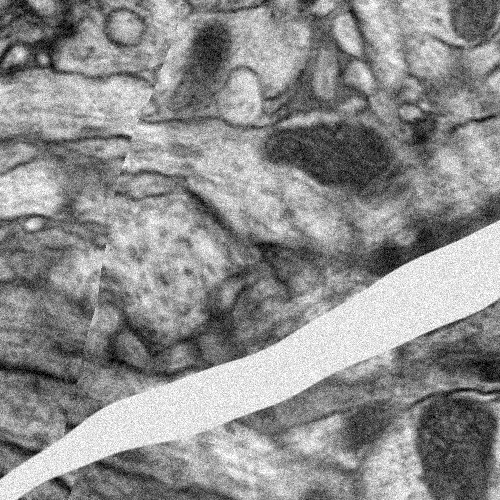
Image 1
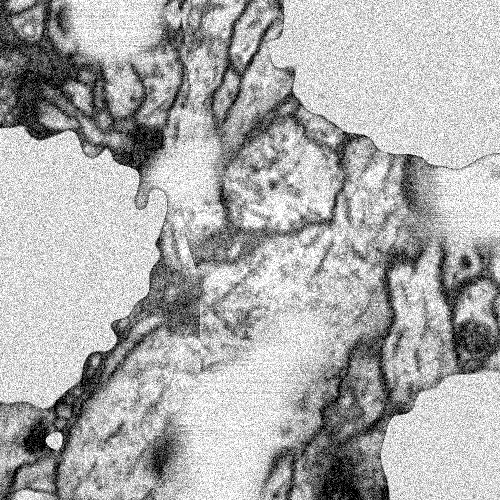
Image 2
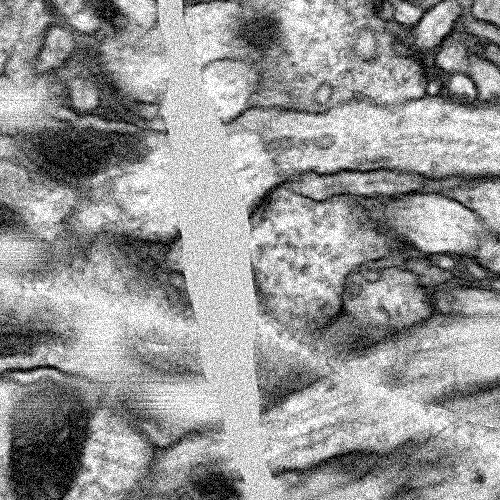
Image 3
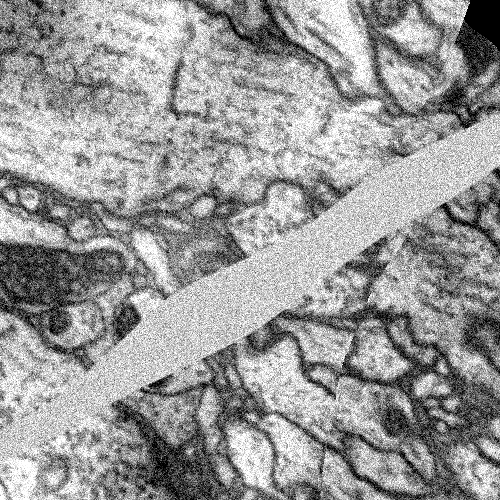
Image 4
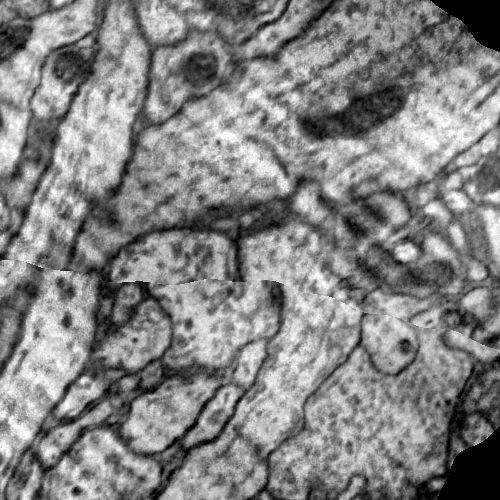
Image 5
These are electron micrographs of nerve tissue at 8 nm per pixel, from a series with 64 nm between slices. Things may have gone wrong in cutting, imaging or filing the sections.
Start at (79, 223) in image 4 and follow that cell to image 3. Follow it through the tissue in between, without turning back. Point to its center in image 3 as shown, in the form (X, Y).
(83, 94)

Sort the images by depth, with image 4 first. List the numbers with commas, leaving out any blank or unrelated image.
4, 2, 5, 3, 1

